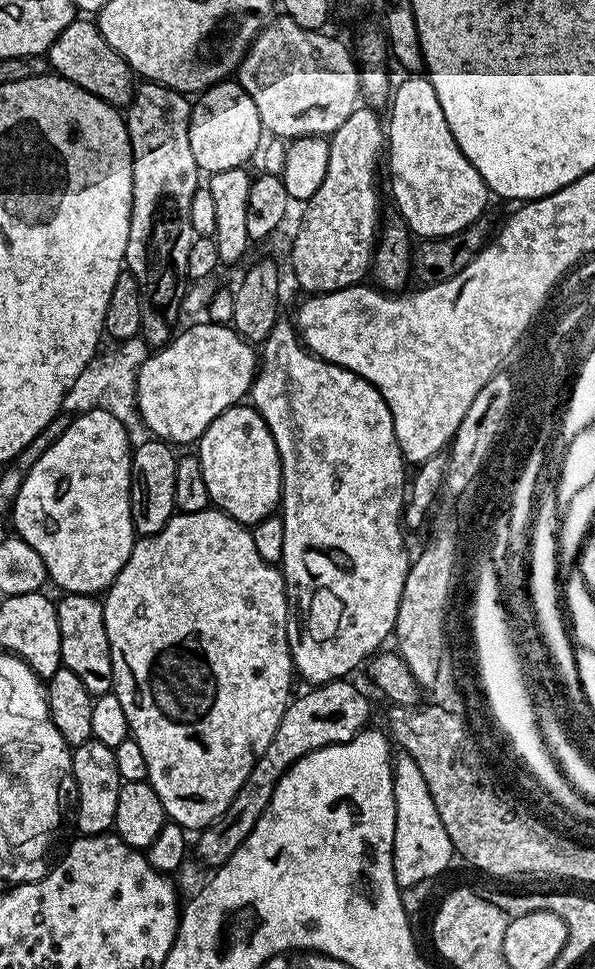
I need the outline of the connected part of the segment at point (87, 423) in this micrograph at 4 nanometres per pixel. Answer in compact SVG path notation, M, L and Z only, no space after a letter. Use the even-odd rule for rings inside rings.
M103 408L90 409L88 412L79 413L73 419L69 429L34 464L27 472L23 473L21 488L17 492L16 500L13 501L10 516L15 535L21 540L34 546L38 550L38 558L48 571L49 581L54 585L57 584L61 593L77 592L78 594L100 594L103 593L118 578L122 566L126 566L126 558L130 558L132 545L136 543L138 537L136 527L132 524L132 444L129 443L129 429L125 421L119 415L107 412Z

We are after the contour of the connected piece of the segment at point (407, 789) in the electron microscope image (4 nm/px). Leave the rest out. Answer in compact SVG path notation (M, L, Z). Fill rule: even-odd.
M406 754L395 757L392 789L396 803L392 865L397 884L408 888L414 882L432 880L439 872L446 871L448 863L454 860L454 853L446 826L442 826L438 810L434 810L434 798L426 786L426 778L422 778L422 770L418 770L418 762L414 762L414 758Z

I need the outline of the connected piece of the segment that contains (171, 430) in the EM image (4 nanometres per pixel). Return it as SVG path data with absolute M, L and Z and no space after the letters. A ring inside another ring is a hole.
M203 322L171 337L163 348L155 349L137 371L136 411L143 427L153 437L167 440L173 446L195 445L200 435L228 408L237 407L249 395L256 378L258 352L253 345L227 324Z

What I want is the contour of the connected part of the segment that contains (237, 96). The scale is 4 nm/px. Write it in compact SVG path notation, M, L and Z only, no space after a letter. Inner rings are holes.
M229 78L207 88L192 104L188 122L190 150L201 173L212 175L222 170L245 167L248 160L259 153L264 142L264 131L258 106L239 81Z

